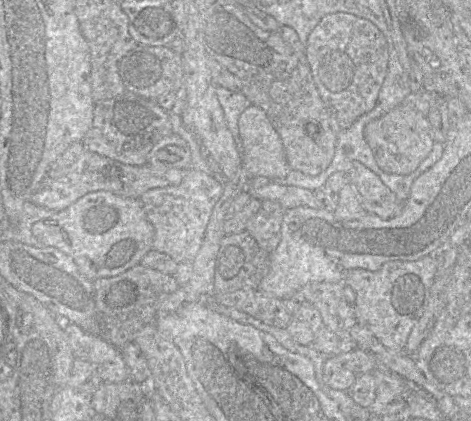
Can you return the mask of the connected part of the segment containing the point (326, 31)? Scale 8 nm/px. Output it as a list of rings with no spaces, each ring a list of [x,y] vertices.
[[[337,12],[322,18],[308,37],[305,53],[319,95],[336,120],[337,136],[374,108],[387,74],[387,41],[370,21]]]

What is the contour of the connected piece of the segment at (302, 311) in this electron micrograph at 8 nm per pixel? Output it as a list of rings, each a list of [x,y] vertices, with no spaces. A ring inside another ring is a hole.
[[[305,301],[293,315],[286,330],[295,342],[311,345],[323,326],[320,311],[311,302]]]

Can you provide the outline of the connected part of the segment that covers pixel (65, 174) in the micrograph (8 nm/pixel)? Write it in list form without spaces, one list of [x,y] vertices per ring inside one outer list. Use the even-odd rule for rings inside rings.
[[[79,141],[70,145],[55,161],[40,187],[30,198],[30,202],[58,212],[82,196],[96,191],[110,192],[127,199],[140,199],[151,189],[178,185],[185,172],[186,170],[177,168],[154,169],[148,163],[141,166],[124,164],[88,150],[83,142]]]

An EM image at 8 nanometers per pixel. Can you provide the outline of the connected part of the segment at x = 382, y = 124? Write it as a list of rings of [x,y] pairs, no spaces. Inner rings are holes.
[[[402,105],[370,121],[364,128],[364,138],[379,168],[386,173],[402,176],[414,172],[429,155],[435,143],[427,117]]]

